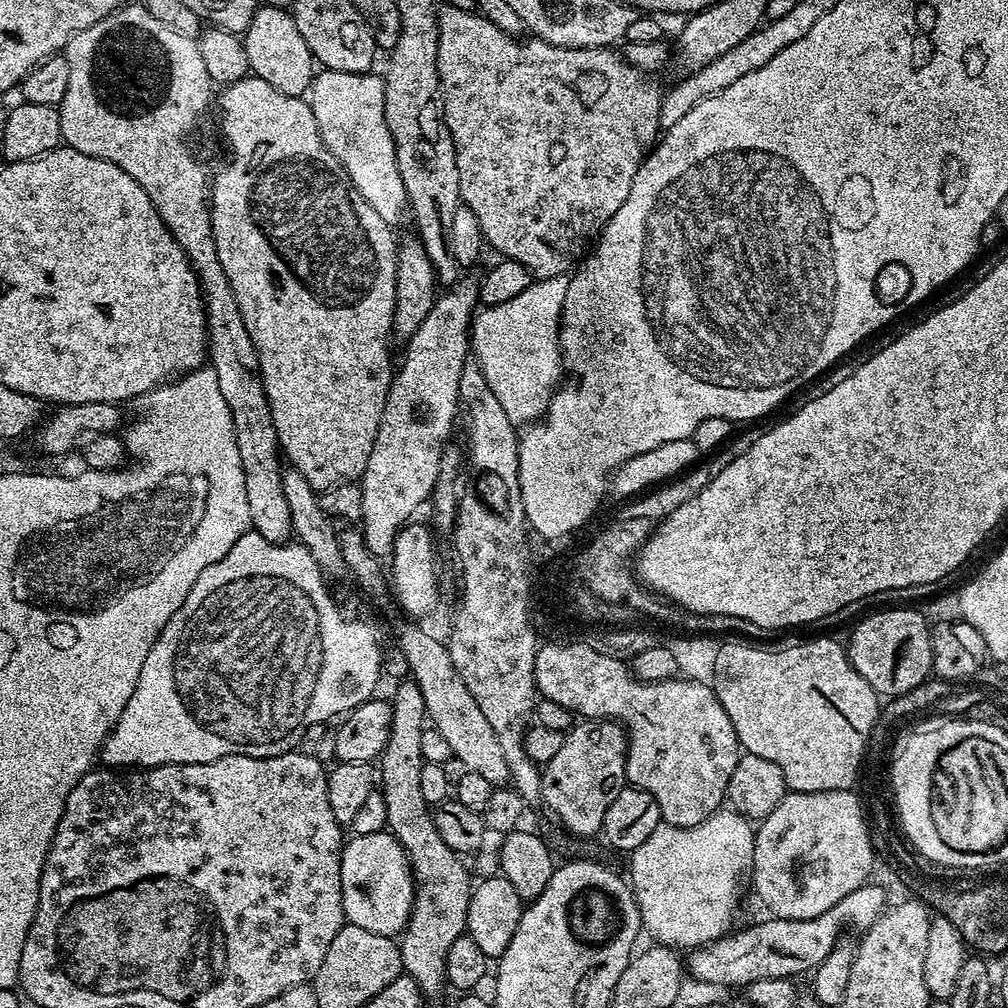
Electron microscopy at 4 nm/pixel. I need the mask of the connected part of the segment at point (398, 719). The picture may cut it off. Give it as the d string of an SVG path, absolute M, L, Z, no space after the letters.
M406 678L393 690L390 703L392 725L390 738L378 757L378 768L379 764L381 768L378 784L386 800L387 831L403 846L408 865L412 867L414 885L412 912L398 943L404 972L414 978L425 997L432 998L446 988L446 954L450 954L454 938L465 935L474 880L458 853L442 842L442 834L438 834L438 826L432 821L430 806L426 798L422 798L418 774L422 774L426 762L422 754L422 734L428 715L422 691L412 678Z

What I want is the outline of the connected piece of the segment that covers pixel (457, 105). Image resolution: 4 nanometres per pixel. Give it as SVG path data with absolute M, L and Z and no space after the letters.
M444 4L436 17L438 22L438 74L444 95L444 121L454 142L454 154L458 162L460 179L460 198L463 207L474 210L478 226L484 235L489 249L501 252L501 257L516 260L527 268L533 277L545 280L551 276L564 276L589 251L590 245L604 231L605 226L614 218L618 206L626 202L634 174L638 174L640 164L661 135L660 104L661 89L656 89L643 71L636 69L624 60L619 51L606 48L563 48L554 46L539 38L529 39L529 44L519 44L515 36L508 36L494 22L475 11L456 9Z

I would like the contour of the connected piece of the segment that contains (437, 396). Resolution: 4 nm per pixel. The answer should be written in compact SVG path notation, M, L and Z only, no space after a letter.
M475 279L463 280L437 297L422 325L405 343L402 364L388 387L370 462L366 462L366 470L358 481L362 490L359 523L364 545L377 558L391 557L401 528L415 517L412 515L420 503L431 497L440 480L442 454L460 404L461 374L470 356L471 321L479 303L479 283Z

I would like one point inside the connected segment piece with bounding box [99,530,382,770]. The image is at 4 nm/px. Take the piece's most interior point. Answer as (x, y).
(228, 676)

